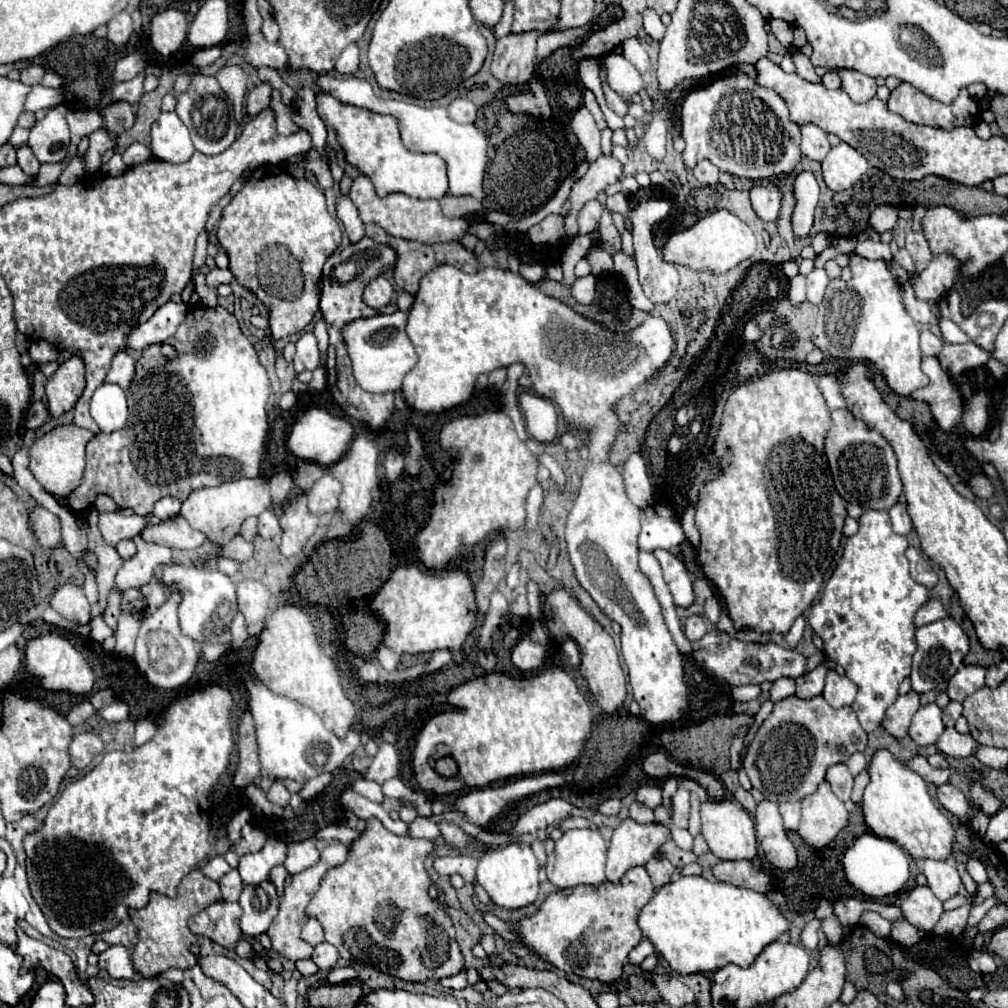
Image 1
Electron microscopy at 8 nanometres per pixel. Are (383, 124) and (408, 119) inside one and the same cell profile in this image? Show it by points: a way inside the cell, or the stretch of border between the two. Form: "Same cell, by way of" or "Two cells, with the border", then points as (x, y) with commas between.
Two cells, with the border (349, 105), (363, 107), (363, 109), (373, 111), (373, 113), (396, 117), (403, 143), (407, 146), (407, 149), (415, 153), (428, 154)

